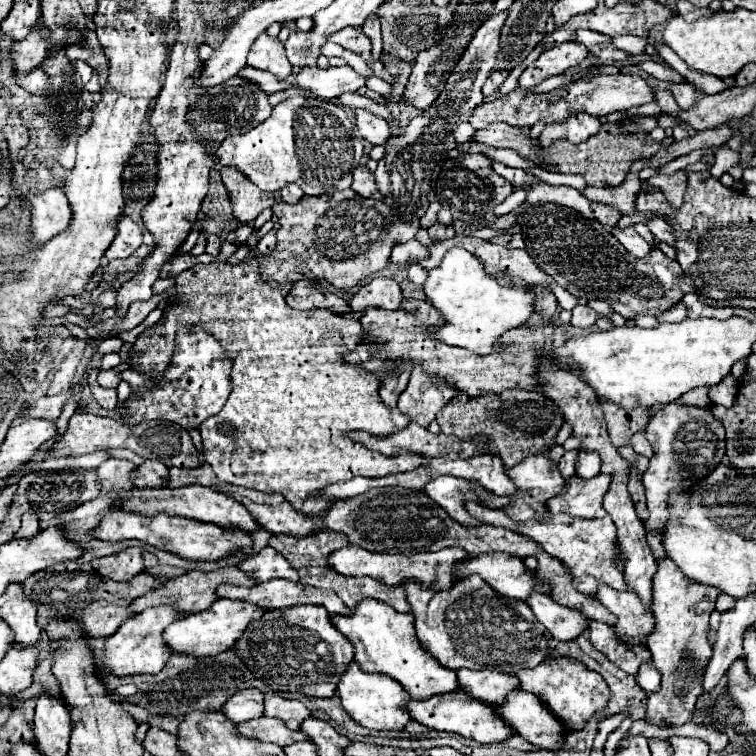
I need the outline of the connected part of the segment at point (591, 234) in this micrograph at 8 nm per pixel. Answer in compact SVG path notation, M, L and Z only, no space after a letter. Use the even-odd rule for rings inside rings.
M544 203L544 205L522 205L516 209L516 225L522 229L524 243L526 243L526 253L534 259L534 263L552 275L558 285L562 285L566 291L570 291L574 297L586 297L586 299L602 299L610 303L614 313L620 313L624 319L634 319L638 315L660 315L668 309L672 309L676 303L682 301L686 293L696 293L694 283L688 275L682 273L678 261L666 257L658 247L652 247L650 255L646 257L634 257L630 255L618 239L606 229L602 223L596 219L584 217L582 213L570 209L570 207L560 207L554 203Z

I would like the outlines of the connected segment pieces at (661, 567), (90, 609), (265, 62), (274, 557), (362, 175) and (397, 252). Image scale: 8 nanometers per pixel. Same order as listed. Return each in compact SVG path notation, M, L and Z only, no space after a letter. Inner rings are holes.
M670 557L658 559L656 563L658 571L652 577L652 613L658 625L648 637L646 647L652 653L652 665L662 675L662 689L648 697L644 721L652 725L682 725L690 719L694 703L702 693L702 677L712 657L708 619L720 589L688 579Z
M58 563L52 571L34 573L30 579L24 581L24 593L38 605L38 625L44 629L44 625L50 619L80 619L82 627L86 629L88 637L110 637L118 631L122 621L128 617L134 617L136 613L130 611L130 603L136 597L146 595L152 589L158 589L166 583L166 579L156 579L152 575L140 573L130 583L118 583L118 581L106 581L104 577L98 577L90 563ZM54 569L78 569L78 571L66 571L56 573Z
M266 33L258 35L252 43L248 53L248 65L254 69L266 69L276 77L288 77L292 71L292 65L286 61L282 41Z
M264 547L260 553L244 559L238 563L238 567L248 575L254 577L256 581L270 581L276 577L288 579L288 581L298 581L298 571L290 567L290 563L272 547Z
M364 165L362 167L356 167L354 169L354 183L352 183L352 189L364 197L370 197L370 199L382 199L380 191L376 189L374 185L374 173L370 173Z
M410 239L406 243L394 245L390 261L392 263L408 263L412 259L424 259L424 257L426 257L426 247L422 243L418 243L416 239Z

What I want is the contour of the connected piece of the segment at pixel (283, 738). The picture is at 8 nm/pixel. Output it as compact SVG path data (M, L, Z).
M258 717L258 719L250 719L246 723L238 725L238 731L244 737L250 739L258 739L258 741L266 741L266 743L276 743L280 747L298 743L298 741L308 741L308 737L302 731L292 731L284 725L284 721L276 719L276 717Z

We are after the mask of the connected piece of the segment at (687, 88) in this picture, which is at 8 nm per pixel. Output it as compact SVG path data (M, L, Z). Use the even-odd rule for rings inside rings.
M678 83L678 85L670 85L668 91L674 95L676 103L680 105L680 109L690 109L694 105L694 101L700 97L700 89L696 89L692 83Z

